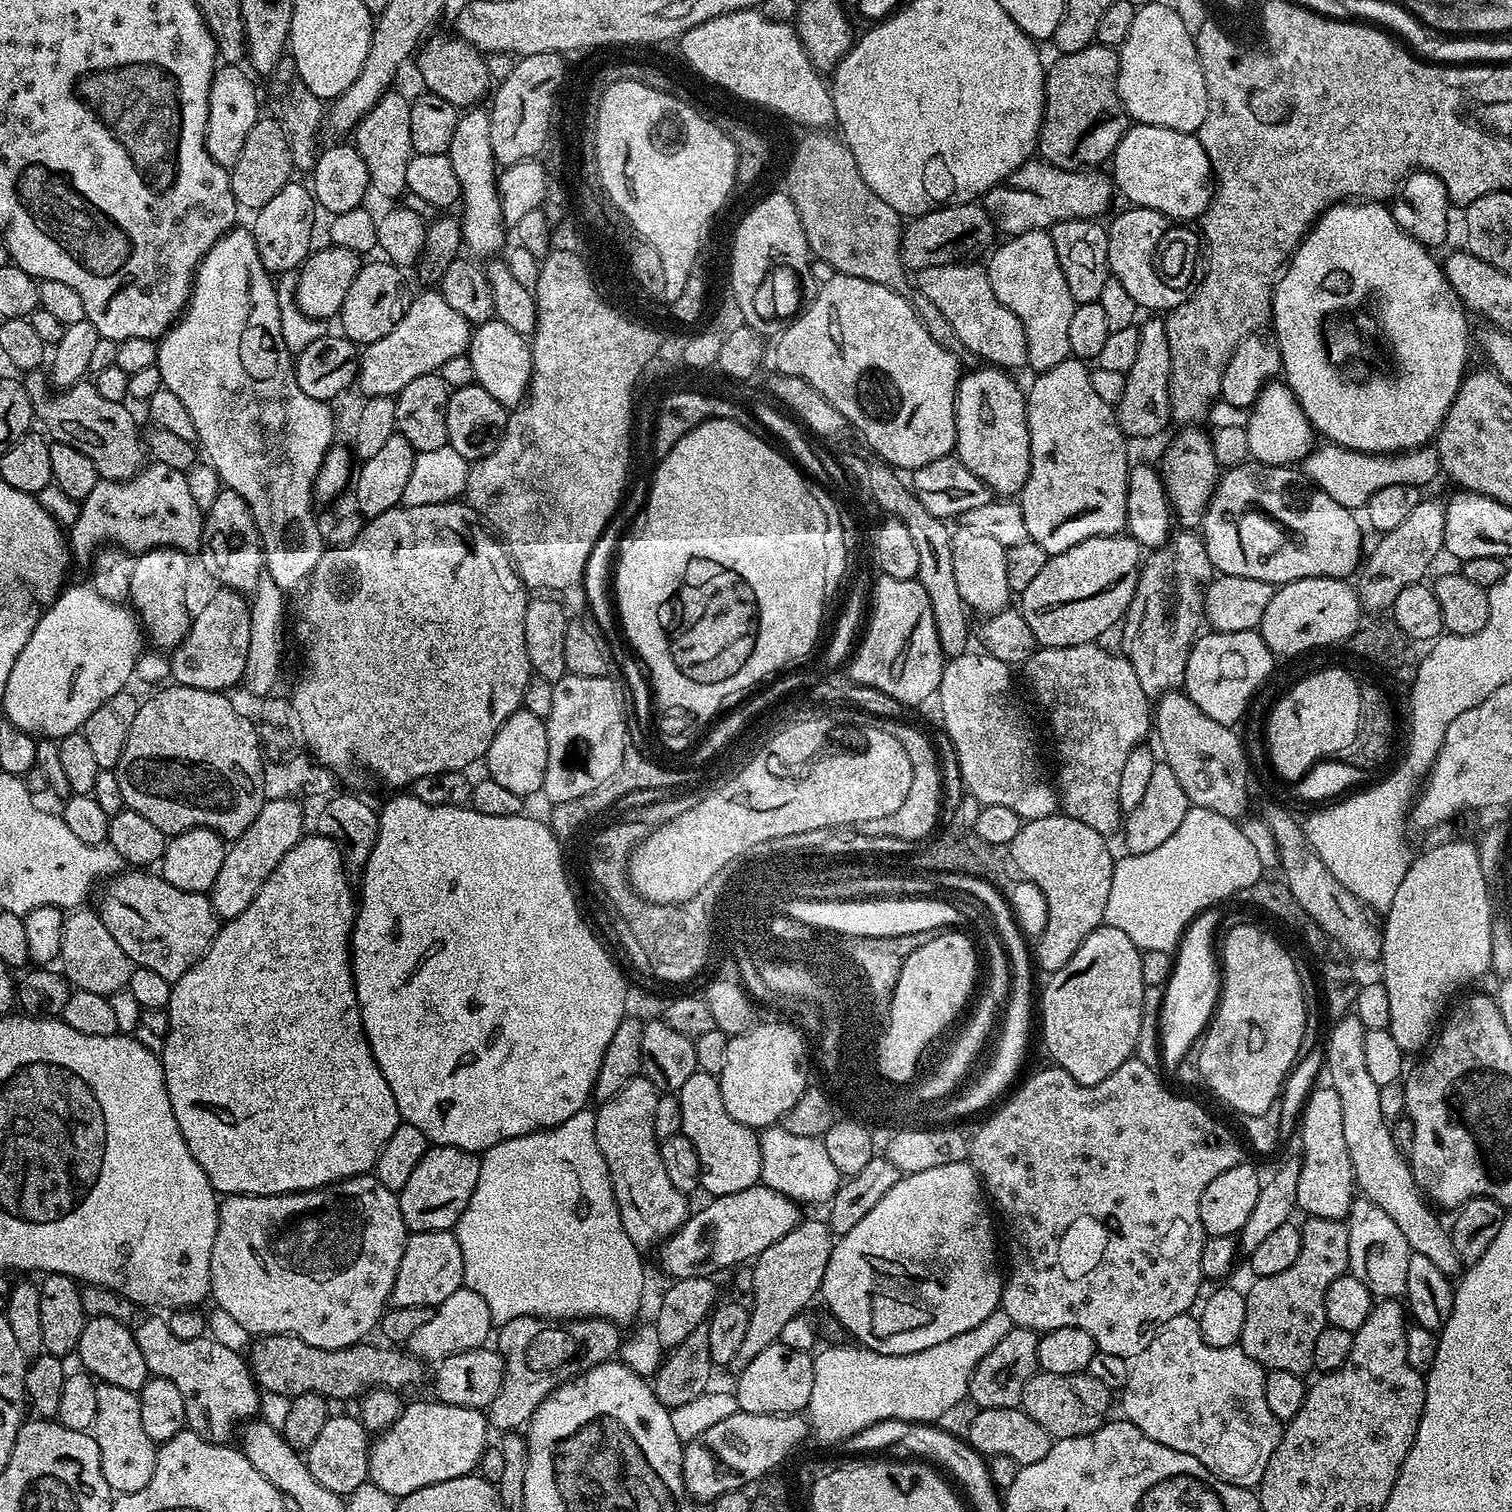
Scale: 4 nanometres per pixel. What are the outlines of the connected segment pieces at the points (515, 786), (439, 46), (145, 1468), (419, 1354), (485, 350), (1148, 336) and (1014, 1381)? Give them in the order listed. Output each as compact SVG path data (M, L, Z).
M526 711L515 712L502 722L498 734L494 734L494 742L490 742L490 750L486 757L487 775L498 786L512 791L525 798L539 793L546 778L546 754L548 753L548 726L545 717L535 716Z
M432 34L423 41L422 47L415 53L414 65L424 79L424 88L438 94L438 98L446 98L457 110L477 107L480 99L489 95L494 81L488 72L487 59L472 45L461 40L455 34L436 36Z
M97 1383L98 1414L90 1429L91 1435L98 1442L98 1454L102 1462L102 1474L112 1487L113 1493L137 1492L150 1482L150 1474L154 1474L157 1445L147 1436L142 1426L142 1410L140 1397L130 1390L122 1390L122 1386Z
M461 1286L446 1298L446 1302L436 1305L430 1322L426 1322L416 1331L406 1345L407 1351L421 1361L439 1362L445 1356L455 1352L465 1352L485 1347L489 1343L488 1335L494 1332L494 1321L490 1314L490 1306L486 1306L482 1294L474 1294L474 1290Z
M493 318L475 325L466 354L474 366L475 383L498 398L504 408L515 409L528 395L528 383L532 380L532 345L518 330L506 326L506 322Z
M1152 318L1139 325L1140 341L1138 342L1138 358L1134 358L1134 366L1124 378L1122 398L1114 405L1116 421L1119 422L1125 437L1156 436L1167 424L1170 424L1172 407L1170 406L1170 342L1166 338L1164 320Z
M1014 1326L1010 1329L1006 1338L1002 1338L1002 1342L998 1342L998 1346L994 1346L994 1350L990 1350L990 1354L986 1354L978 1366L974 1366L974 1374L968 1383L967 1399L973 1400L977 1409L1020 1407L1026 1382L1030 1382L1030 1378L1038 1371L1039 1341L1040 1336L1033 1328Z

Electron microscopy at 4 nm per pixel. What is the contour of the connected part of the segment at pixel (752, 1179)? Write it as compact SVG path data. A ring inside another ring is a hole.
M696 1071L690 1074L678 1093L682 1106L682 1135L694 1142L700 1163L700 1188L708 1191L709 1197L738 1194L750 1186L761 1183L762 1154L760 1137L742 1122L730 1118L726 1102L722 1102L722 1090L717 1077Z

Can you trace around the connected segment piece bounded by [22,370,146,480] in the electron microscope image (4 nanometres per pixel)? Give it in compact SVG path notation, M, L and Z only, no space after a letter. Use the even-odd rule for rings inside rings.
M37 370L23 377L22 383L32 403L35 419L44 423L43 431L53 441L74 446L82 450L105 480L129 480L140 472L146 464L146 449L142 439L142 428L136 425L127 403L109 402L98 394L95 383L81 382L73 388L55 393L46 379L45 373Z

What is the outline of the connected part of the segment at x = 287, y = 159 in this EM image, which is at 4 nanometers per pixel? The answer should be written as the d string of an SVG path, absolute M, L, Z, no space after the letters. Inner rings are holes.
M261 118L254 122L250 135L242 146L242 154L238 154L238 162L230 170L230 186L241 209L252 208L259 210L282 190L294 176L292 167L292 155L290 154L290 142L286 134L282 134L282 126L271 118Z

